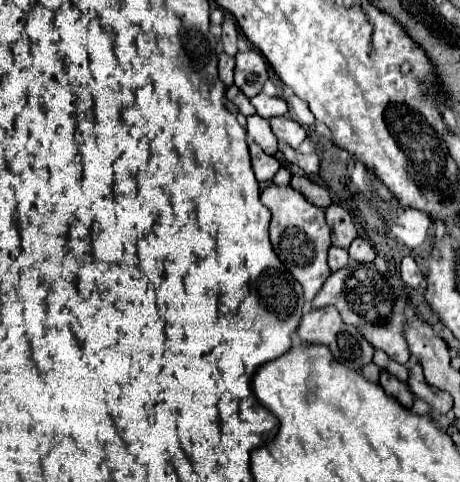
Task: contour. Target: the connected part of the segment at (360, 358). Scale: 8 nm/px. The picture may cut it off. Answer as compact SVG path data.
M328 305L328 307L320 307L320 309L312 309L308 311L300 325L298 325L298 337L304 341L304 343L324 343L328 345L328 349L332 351L332 355L342 361L344 365L348 365L350 369L356 369L360 371L366 363L372 361L372 353L374 353L374 347L362 337L362 333L354 327L354 325L346 325L340 317L340 313Z

